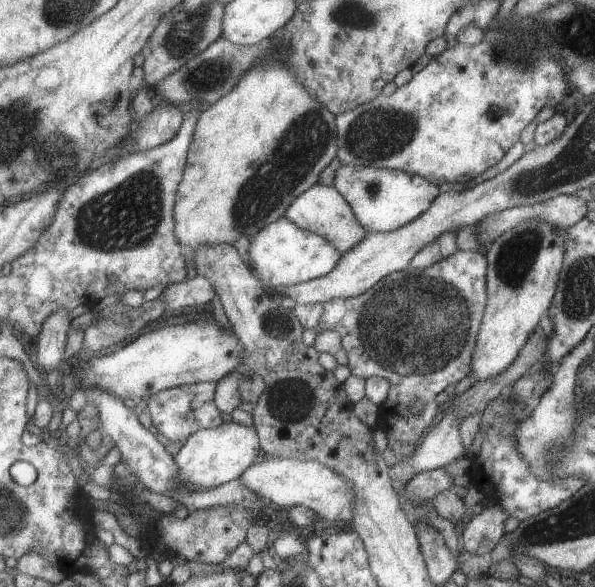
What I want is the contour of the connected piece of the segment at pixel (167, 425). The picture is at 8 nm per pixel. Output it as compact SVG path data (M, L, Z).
M216 382L184 384L159 391L147 398L146 411L151 417L152 425L155 426L164 442L180 446L195 431L221 425L221 413L216 409L214 403L216 387Z

